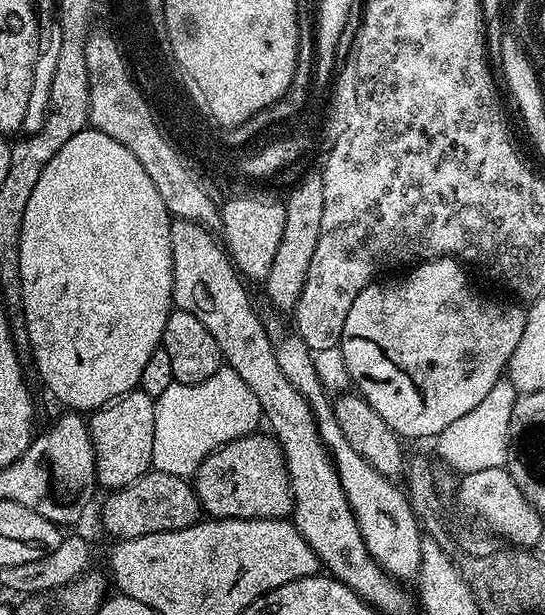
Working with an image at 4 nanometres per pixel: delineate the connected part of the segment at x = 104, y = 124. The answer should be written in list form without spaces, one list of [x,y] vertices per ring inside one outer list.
[[[93,32],[86,43],[90,91],[88,119],[91,128],[110,135],[110,139],[118,139],[118,143],[122,143],[122,147],[126,147],[126,151],[142,163],[142,171],[146,171],[146,175],[150,175],[150,183],[158,187],[158,195],[162,195],[162,203],[166,203],[173,218],[193,221],[209,231],[219,230],[220,209],[215,205],[214,197],[184,166],[183,157],[166,136],[161,122],[154,116],[152,105],[134,80],[133,71],[124,60],[117,38],[112,37]]]

